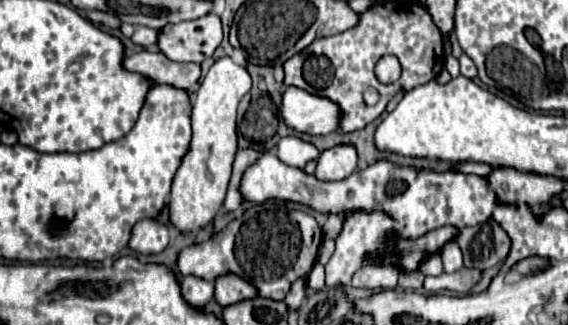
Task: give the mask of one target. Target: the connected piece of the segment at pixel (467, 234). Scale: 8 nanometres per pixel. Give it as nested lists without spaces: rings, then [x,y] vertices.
[[[493,219],[483,225],[461,229],[455,243],[463,251],[463,265],[467,269],[477,267],[481,271],[501,263],[511,247],[511,239]]]

